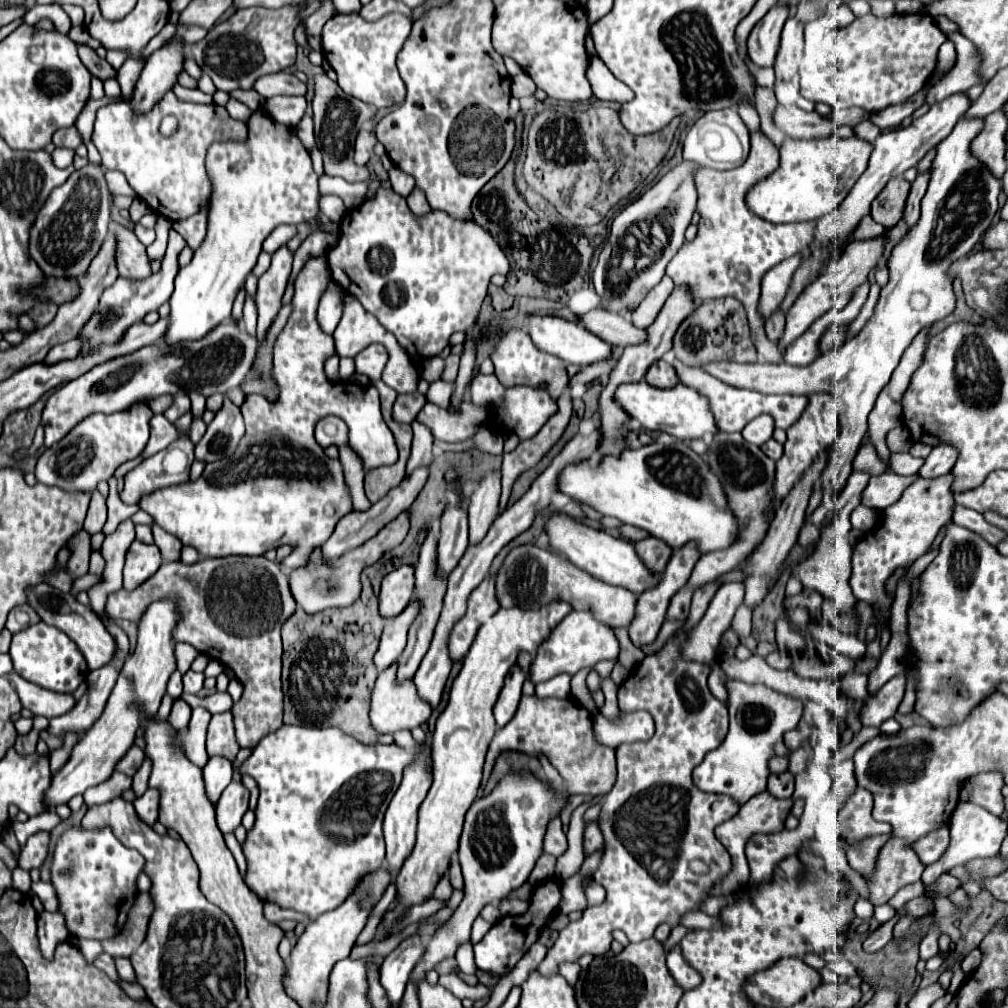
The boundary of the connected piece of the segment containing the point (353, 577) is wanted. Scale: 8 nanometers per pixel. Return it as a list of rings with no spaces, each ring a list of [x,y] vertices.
[[[410,509],[402,511],[392,523],[384,525],[376,537],[368,539],[360,547],[354,547],[352,551],[346,551],[346,555],[342,555],[342,557],[326,561],[322,557],[320,547],[314,547],[308,563],[290,573],[290,591],[296,599],[296,603],[308,615],[320,613],[320,611],[330,609],[330,607],[348,607],[348,605],[352,605],[360,597],[360,587],[362,587],[360,573],[362,573],[362,569],[368,567],[368,565],[374,565],[386,551],[392,551],[394,547],[398,547],[406,539],[408,531],[410,531]]]

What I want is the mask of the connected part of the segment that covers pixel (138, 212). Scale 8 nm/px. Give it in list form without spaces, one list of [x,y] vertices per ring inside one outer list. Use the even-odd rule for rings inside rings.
[[[134,199],[132,207],[130,207],[130,217],[132,217],[132,221],[138,223],[140,217],[144,217],[146,213],[150,213],[150,207],[148,207],[142,199]]]

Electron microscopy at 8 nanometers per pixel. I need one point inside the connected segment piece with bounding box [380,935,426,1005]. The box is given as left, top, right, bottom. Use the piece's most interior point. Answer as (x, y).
(396, 969)

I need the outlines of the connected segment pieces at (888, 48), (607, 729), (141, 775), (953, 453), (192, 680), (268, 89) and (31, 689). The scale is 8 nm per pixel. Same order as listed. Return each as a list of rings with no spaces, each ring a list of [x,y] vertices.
[[[924,11],[912,15],[866,15],[854,19],[848,27],[836,29],[830,37],[824,37],[824,41],[818,43],[820,47],[806,43],[798,73],[800,93],[814,103],[824,101],[832,109],[862,107],[870,113],[906,103],[928,85],[936,67],[938,49],[944,41],[946,35]]]
[[[622,711],[616,721],[608,717],[596,717],[594,735],[596,741],[610,747],[618,747],[620,743],[648,741],[654,735],[654,719],[652,715],[646,715],[646,711]]]
[[[145,757],[141,767],[133,776],[132,790],[136,797],[142,796],[148,789],[148,780],[152,769],[150,758]]]
[[[946,443],[940,447],[934,447],[932,453],[926,457],[924,465],[918,471],[918,477],[922,479],[936,479],[942,477],[946,473],[950,473],[950,469],[954,467],[958,457],[958,451],[954,447],[948,447]]]
[[[188,671],[184,675],[184,693],[192,693],[196,695],[200,689],[202,689],[202,683],[204,683],[204,673],[196,673],[196,671]]]
[[[280,71],[272,75],[264,75],[254,83],[254,89],[264,97],[276,97],[276,95],[306,95],[306,83],[302,83],[296,75]]]
[[[12,671],[8,675],[8,679],[12,679],[24,709],[30,709],[34,715],[44,715],[44,717],[52,719],[56,715],[68,713],[76,705],[72,695],[56,693],[56,691],[48,691],[44,687],[38,687],[34,683],[22,679],[16,671]]]

